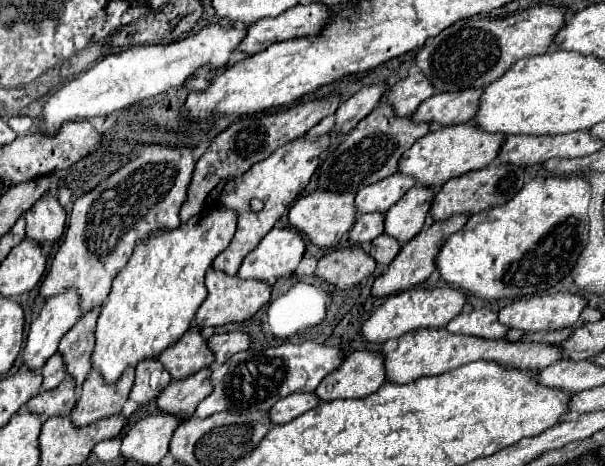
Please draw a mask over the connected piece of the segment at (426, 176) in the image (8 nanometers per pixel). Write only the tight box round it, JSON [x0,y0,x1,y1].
[397,122,505,188]

